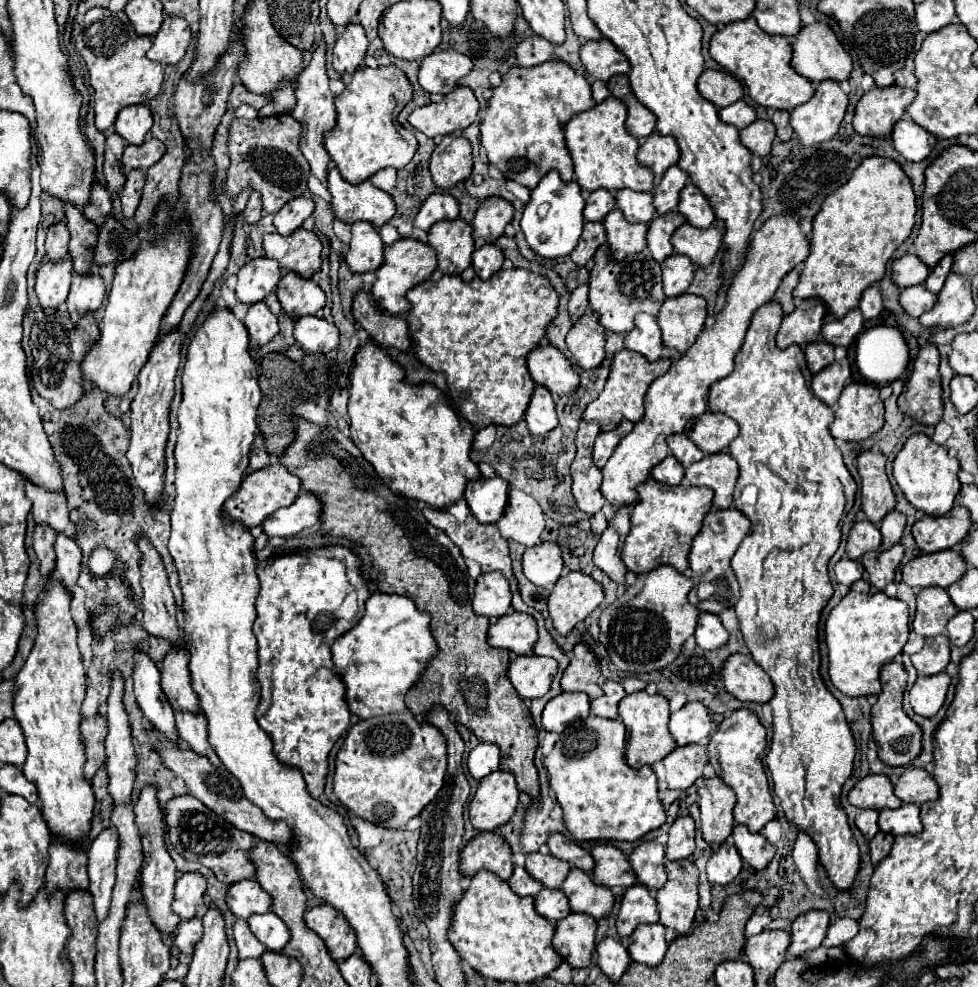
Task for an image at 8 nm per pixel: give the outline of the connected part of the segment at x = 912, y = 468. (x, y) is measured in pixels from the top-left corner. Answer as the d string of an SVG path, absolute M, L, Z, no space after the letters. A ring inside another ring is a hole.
M912 434L908 438L904 448L894 458L892 470L900 490L916 510L930 516L944 516L954 506L954 498L960 492L958 460L944 446L932 442L926 434Z

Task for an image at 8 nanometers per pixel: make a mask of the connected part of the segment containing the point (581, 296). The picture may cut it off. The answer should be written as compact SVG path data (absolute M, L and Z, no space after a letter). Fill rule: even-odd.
M582 284L572 292L570 302L568 302L568 312L572 320L578 320L586 312L586 308L588 308L588 286Z

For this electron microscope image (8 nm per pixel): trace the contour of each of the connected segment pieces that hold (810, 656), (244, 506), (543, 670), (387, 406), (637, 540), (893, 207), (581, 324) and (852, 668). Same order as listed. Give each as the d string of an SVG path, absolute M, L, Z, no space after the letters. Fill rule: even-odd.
M768 304L768 306L762 306L760 308L762 312L766 314L754 314L752 318L752 324L746 332L746 338L744 338L744 344L742 348L738 350L738 354L734 356L734 372L722 380L718 380L716 384L712 384L710 392L708 392L708 406L710 406L710 412L724 412L726 416L734 418L740 426L740 434L738 438L730 444L730 454L734 456L734 460L738 462L740 466L740 478L738 478L738 484L736 484L736 492L734 492L734 504L736 508L752 522L752 532L742 540L742 544L738 546L734 558L732 558L732 570L740 582L740 588L742 588L742 596L736 604L736 614L738 614L738 620L740 620L740 632L742 632L742 638L746 642L746 646L750 648L750 654L752 658L768 672L768 676L772 678L774 682L774 698L770 700L770 706L774 710L774 736L772 736L772 746L770 746L770 752L768 752L768 768L770 768L770 774L772 774L772 782L774 782L774 792L778 794L780 802L782 802L782 808L786 812L786 818L790 824L794 826L800 826L802 830L808 830L808 834L812 836L812 840L816 842L818 846L818 856L820 856L820 864L824 866L824 870L828 872L830 880L834 882L836 888L840 890L846 890L852 882L854 882L854 876L858 872L858 866L860 866L860 856L858 856L858 844L856 840L852 838L852 830L848 826L848 818L846 818L846 812L844 808L840 806L840 792L842 792L842 786L844 782L848 780L848 776L852 774L852 760L854 760L854 754L856 754L856 744L854 744L854 738L850 734L850 728L846 724L846 718L844 718L844 712L842 712L842 706L840 702L828 692L828 688L824 686L822 678L820 678L820 652L818 652L818 622L820 622L820 612L822 608L828 604L828 600L832 598L832 584L830 584L830 578L828 578L828 560L834 556L834 552L838 550L838 544L840 544L840 528L842 528L842 520L844 516L848 514L848 510L852 508L854 504L854 494L856 494L856 482L854 478L850 476L850 472L846 470L844 462L842 462L842 454L840 450L836 448L836 442L828 430L830 422L834 420L834 412L830 406L826 406L824 402L820 402L818 398L814 398L812 390L810 390L810 380L812 380L812 374L808 372L808 366L806 366L806 360L804 360L804 352L800 350L778 350L776 348L776 332L780 328L780 322L784 318L784 312L782 312L782 306L780 304Z
M270 464L266 468L260 468L256 472L250 472L244 480L242 480L242 486L240 490L236 492L236 496L232 496L228 502L226 502L226 508L224 508L224 514L230 516L232 520L238 520L242 522L244 526L248 528L254 528L258 524L262 524L270 514L274 514L278 508L284 508L284 506L290 506L298 494L300 494L300 478L290 474L282 464Z
M526 654L526 656L516 656L510 662L506 676L510 678L520 698L534 700L550 690L556 670L558 670L556 660L542 658L536 654Z
M374 340L360 346L358 352L354 354L352 376L350 376L348 418L350 418L350 432L354 444L364 454L364 458L374 466L378 476L392 488L392 492L406 498L422 500L436 510L444 510L446 506L454 504L464 496L472 514L484 524L494 524L502 516L508 504L508 482L502 480L500 476L492 476L492 478L480 476L478 466L470 460L472 438L474 438L472 426L466 420L462 420L458 414L454 414L448 396L440 388L432 384L408 384L404 380L404 368L400 368L400 364L396 364L390 356L384 356L384 350Z
M666 456L664 462L654 466L652 478L648 484L644 482L638 488L640 502L634 506L630 522L632 530L626 538L622 560L628 570L634 574L646 574L662 564L674 566L678 572L688 568L688 552L694 536L702 528L704 516L710 512L714 492L710 488L696 488L696 486L682 486L684 482L684 468L674 456ZM656 478L656 480L652 480ZM664 482L664 484L660 484Z
M868 156L860 162L860 168L856 168L848 180L848 184L842 184L836 192L828 194L820 212L814 218L814 230L812 230L812 252L804 260L804 270L800 274L800 282L794 288L796 298L820 298L828 306L828 310L840 318L826 322L822 328L822 338L834 346L850 346L854 338L864 328L864 318L860 310L856 308L860 302L862 292L878 282L884 276L886 262L892 258L894 250L910 236L916 220L916 196L910 184L910 178L900 168L898 162L882 156Z
M586 312L568 332L566 346L572 352L578 366L594 370L604 360L604 340L606 330L600 326L600 316L596 312Z
M842 558L836 562L834 572L840 584L850 586L850 592L832 608L826 622L830 680L846 696L880 694L880 668L890 664L908 642L908 606L898 598L886 596L884 592L870 594L868 582L860 579L864 576L864 566L860 560Z

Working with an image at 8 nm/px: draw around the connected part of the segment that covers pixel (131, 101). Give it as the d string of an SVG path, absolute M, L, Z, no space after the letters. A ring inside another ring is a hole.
M92 8L86 12L84 30L76 38L76 50L84 58L88 68L90 86L94 88L94 110L96 110L96 128L108 130L120 108L146 104L156 98L162 88L164 68L160 62L146 58L146 52L152 44L150 36L138 36L124 12L112 14L106 8ZM110 48L110 52L104 52Z

